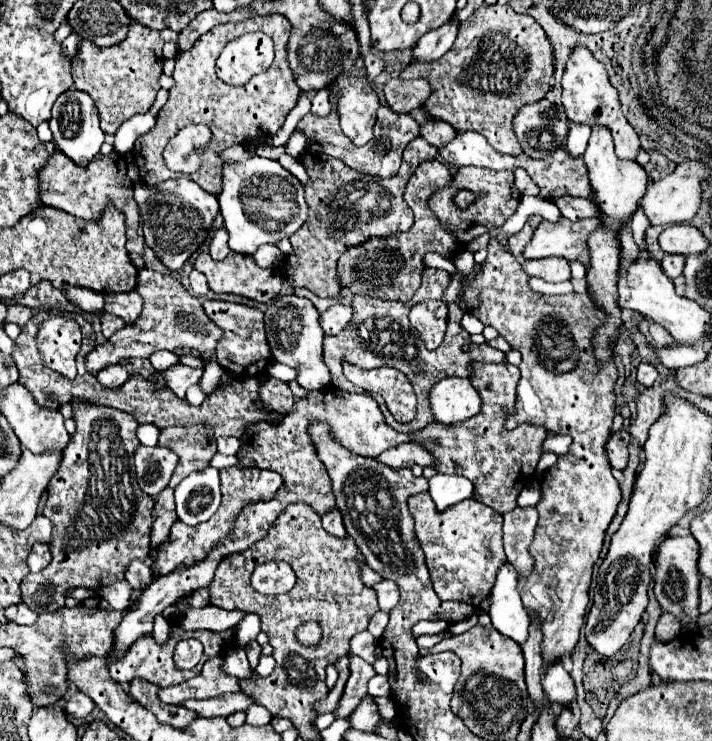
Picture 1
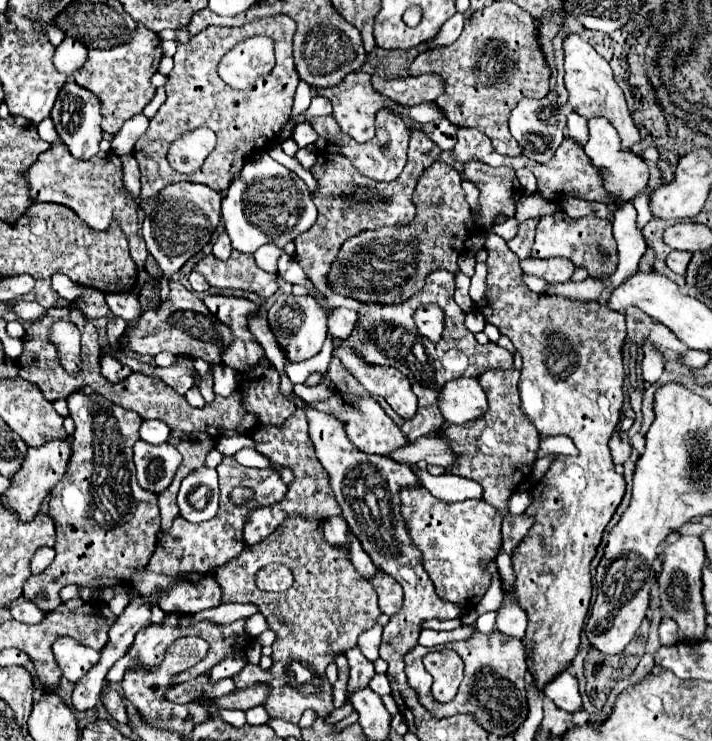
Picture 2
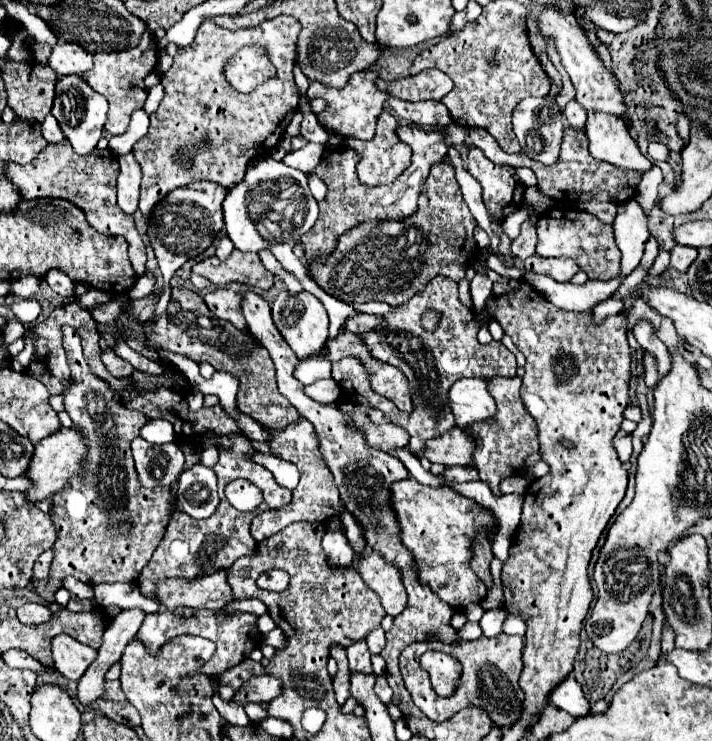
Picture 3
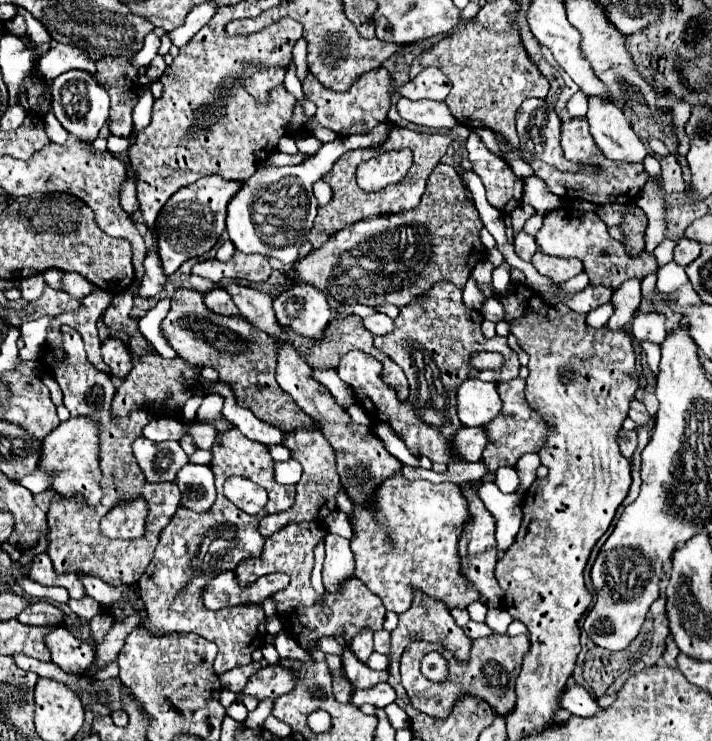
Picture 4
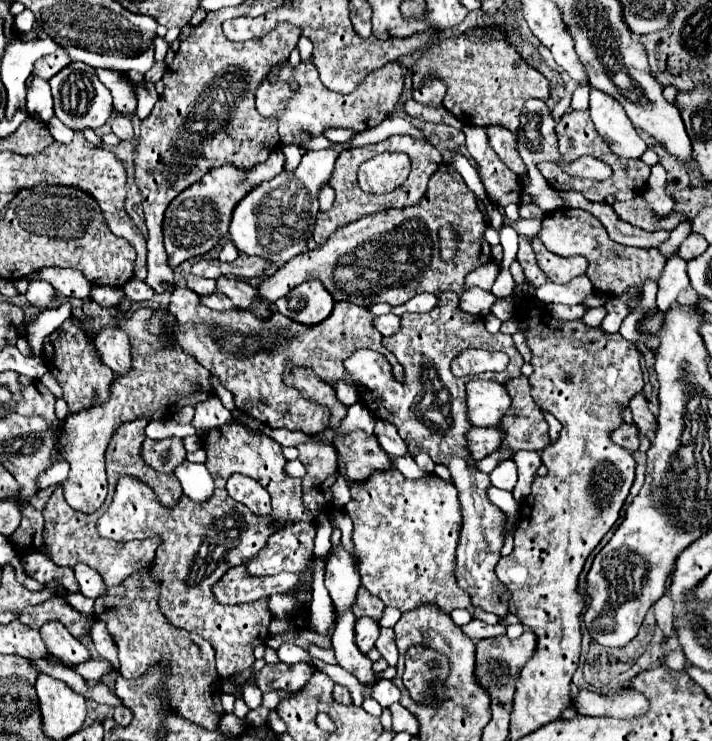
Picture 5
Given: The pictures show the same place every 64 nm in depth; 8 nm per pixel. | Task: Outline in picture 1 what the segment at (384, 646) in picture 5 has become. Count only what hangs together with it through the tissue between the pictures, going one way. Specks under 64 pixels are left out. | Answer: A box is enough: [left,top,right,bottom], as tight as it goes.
[350,632,374,662]

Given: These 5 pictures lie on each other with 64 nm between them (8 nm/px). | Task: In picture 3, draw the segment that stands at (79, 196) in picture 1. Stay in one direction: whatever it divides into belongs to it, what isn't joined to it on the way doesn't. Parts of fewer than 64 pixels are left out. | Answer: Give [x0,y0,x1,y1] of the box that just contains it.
[6,140,146,276]

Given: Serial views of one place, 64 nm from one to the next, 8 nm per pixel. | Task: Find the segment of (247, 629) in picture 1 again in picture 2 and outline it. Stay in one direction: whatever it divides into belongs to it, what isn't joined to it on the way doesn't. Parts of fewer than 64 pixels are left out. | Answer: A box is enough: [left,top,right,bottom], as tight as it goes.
[246,614,268,638]

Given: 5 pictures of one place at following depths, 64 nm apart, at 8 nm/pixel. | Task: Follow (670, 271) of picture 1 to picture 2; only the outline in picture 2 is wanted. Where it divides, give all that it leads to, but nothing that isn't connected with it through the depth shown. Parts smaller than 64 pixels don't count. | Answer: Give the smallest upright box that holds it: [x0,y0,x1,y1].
[666,250,692,274]

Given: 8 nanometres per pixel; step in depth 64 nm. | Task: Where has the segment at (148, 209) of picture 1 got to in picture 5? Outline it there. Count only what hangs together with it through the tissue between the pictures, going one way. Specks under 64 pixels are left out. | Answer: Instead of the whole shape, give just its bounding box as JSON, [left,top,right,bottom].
[164,164,282,268]

